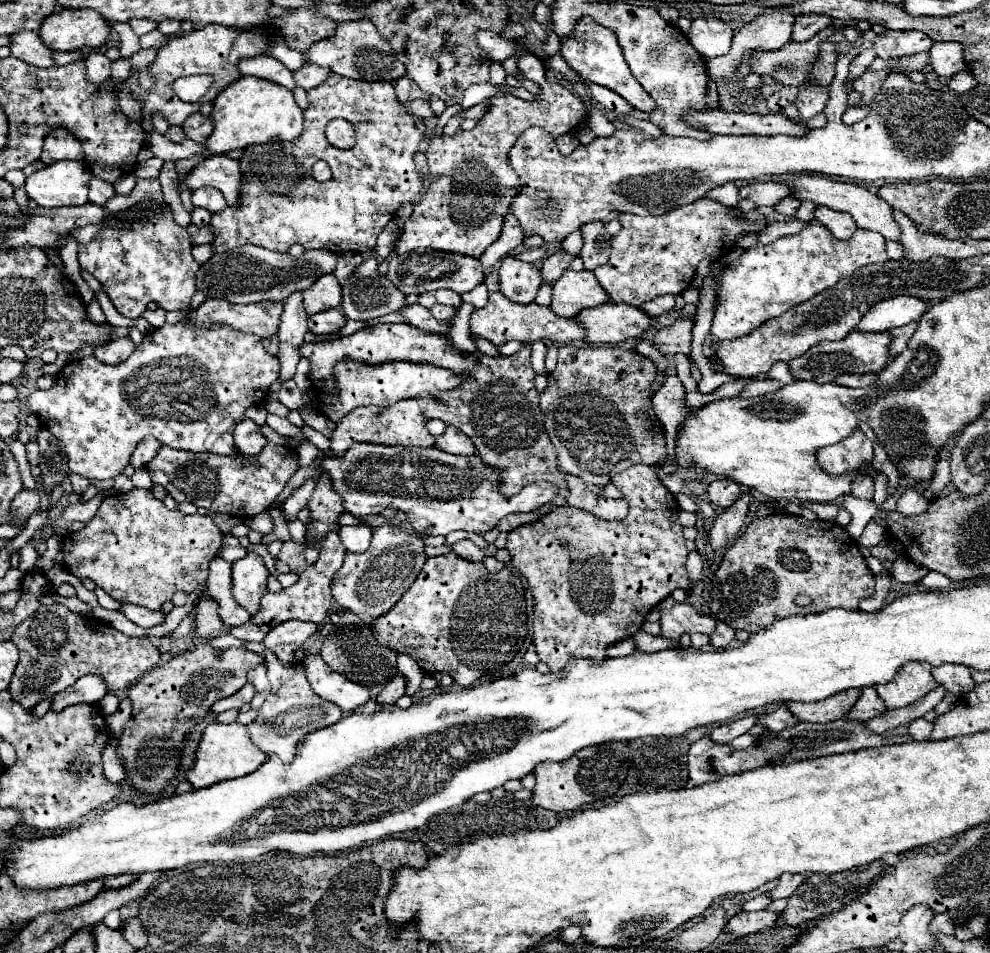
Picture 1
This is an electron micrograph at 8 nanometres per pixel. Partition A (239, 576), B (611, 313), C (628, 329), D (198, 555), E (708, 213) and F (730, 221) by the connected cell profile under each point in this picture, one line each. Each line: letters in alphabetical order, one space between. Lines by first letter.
A
B C
D
E F

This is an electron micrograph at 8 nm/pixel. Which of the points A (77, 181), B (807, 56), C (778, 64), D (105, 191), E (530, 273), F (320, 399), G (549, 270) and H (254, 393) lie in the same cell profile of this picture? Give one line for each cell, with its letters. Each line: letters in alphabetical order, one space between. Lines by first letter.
A
B C
D
E
F
G
H

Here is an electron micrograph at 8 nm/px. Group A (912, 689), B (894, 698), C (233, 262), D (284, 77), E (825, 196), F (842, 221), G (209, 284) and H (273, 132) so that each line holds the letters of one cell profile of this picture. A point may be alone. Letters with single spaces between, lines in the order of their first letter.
A B
C G
D
E
F
H

